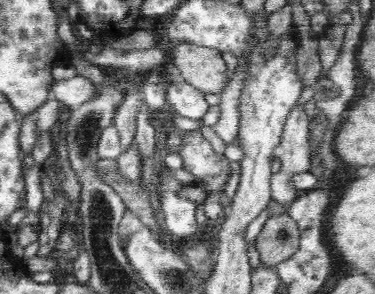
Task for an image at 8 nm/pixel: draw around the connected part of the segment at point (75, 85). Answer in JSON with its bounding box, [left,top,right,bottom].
[49,74,95,108]

